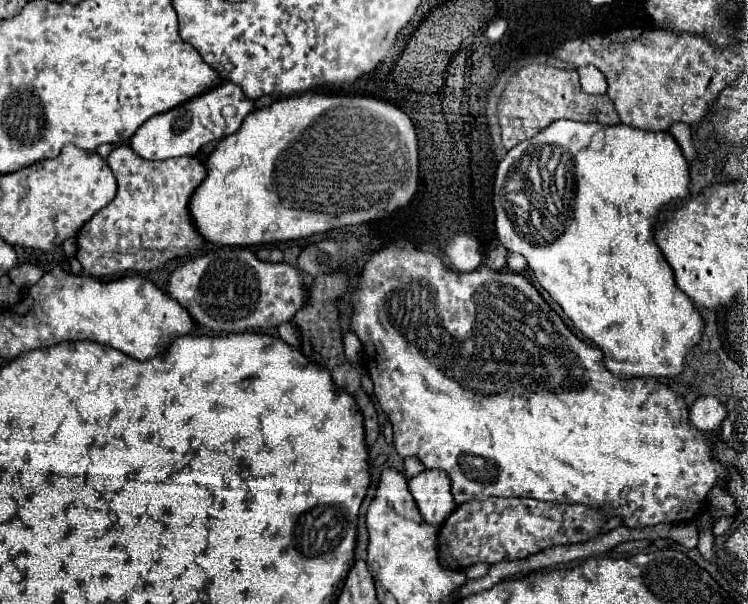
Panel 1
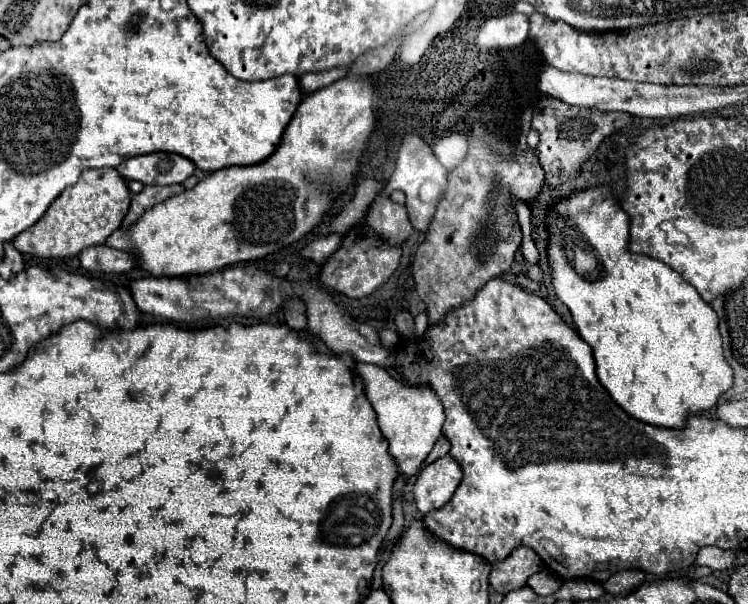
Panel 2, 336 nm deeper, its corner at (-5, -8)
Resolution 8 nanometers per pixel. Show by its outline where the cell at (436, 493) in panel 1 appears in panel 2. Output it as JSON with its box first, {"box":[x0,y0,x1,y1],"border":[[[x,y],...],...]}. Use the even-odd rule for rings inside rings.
{"box":[414,455,462,515],"border":[[[444,455],[436,463],[424,467],[414,483],[414,501],[418,511],[426,515],[444,507],[458,489],[460,479],[462,469],[450,455]]]}

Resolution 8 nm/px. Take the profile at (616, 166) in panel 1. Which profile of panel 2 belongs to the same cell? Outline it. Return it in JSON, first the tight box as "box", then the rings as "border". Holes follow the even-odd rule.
{"box":[546,185,732,427],"border":[[[598,185],[598,187],[588,187],[588,189],[580,189],[564,199],[558,199],[558,203],[554,203],[548,213],[546,213],[546,229],[548,229],[548,247],[546,247],[546,257],[548,257],[548,267],[552,273],[552,285],[556,291],[556,297],[570,309],[576,331],[580,333],[580,337],[592,347],[594,351],[594,359],[596,359],[596,375],[600,379],[600,383],[610,391],[612,399],[616,399],[616,403],[628,411],[632,417],[656,425],[656,427],[682,427],[684,419],[688,415],[696,415],[700,411],[712,409],[718,401],[718,397],[728,391],[732,387],[732,369],[730,365],[724,361],[724,353],[722,353],[722,339],[718,333],[718,317],[714,313],[714,309],[704,303],[704,299],[700,299],[698,291],[686,283],[676,271],[672,271],[668,265],[658,263],[656,259],[650,259],[648,255],[636,255],[630,253],[628,249],[628,239],[630,239],[630,217],[628,213],[624,213],[622,205],[618,203],[618,199],[612,193],[610,185]]]}

